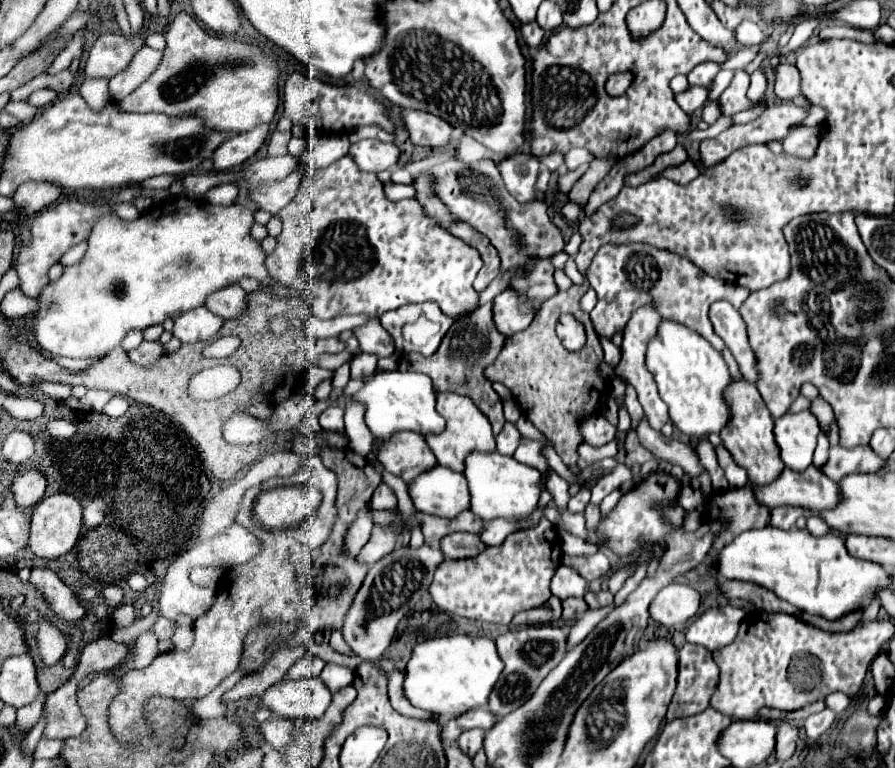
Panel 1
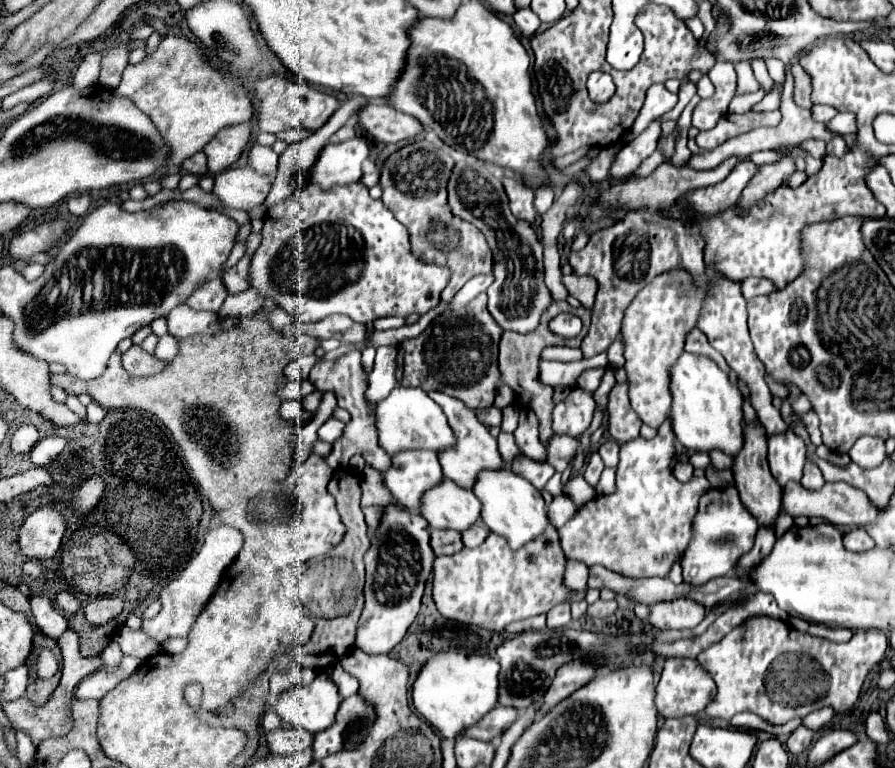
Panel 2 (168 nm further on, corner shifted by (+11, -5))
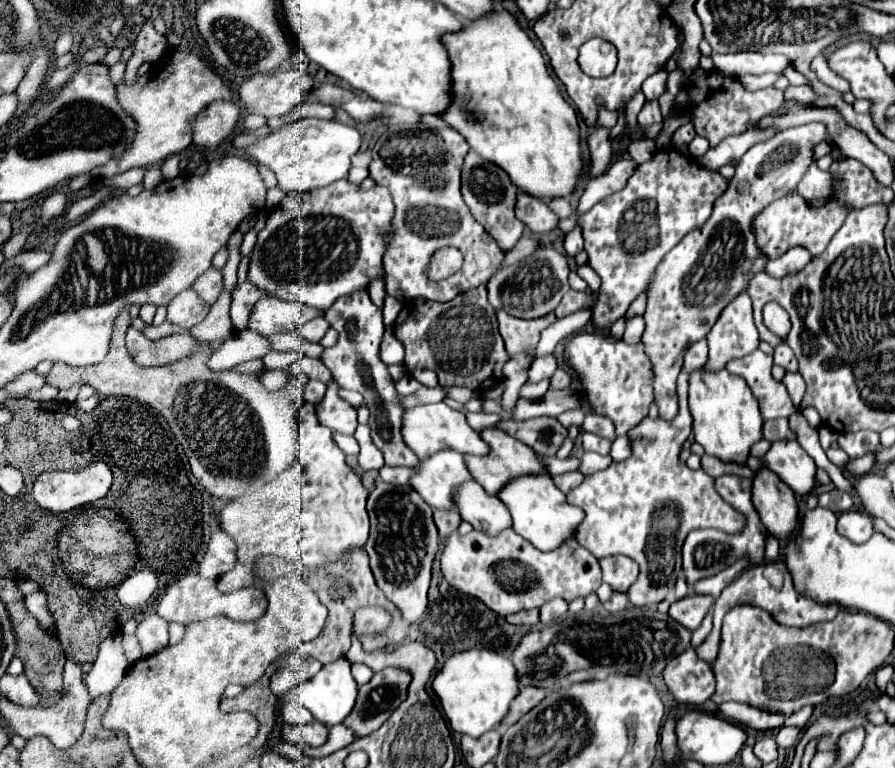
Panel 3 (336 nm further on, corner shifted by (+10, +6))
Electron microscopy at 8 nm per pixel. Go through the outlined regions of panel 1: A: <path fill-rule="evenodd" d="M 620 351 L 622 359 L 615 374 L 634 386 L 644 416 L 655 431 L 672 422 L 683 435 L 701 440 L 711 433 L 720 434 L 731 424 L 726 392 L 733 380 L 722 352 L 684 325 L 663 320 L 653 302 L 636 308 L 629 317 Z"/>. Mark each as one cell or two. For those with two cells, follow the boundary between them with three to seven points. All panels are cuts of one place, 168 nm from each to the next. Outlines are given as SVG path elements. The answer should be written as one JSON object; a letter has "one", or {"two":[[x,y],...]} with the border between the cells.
{"A":{"two":[[663,320],[647,343],[645,363],[653,374],[659,397],[667,406],[670,421]]}}

